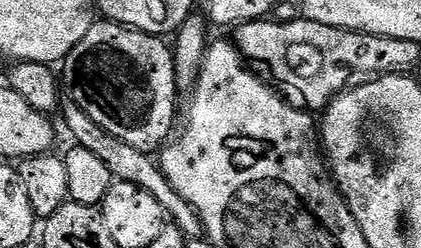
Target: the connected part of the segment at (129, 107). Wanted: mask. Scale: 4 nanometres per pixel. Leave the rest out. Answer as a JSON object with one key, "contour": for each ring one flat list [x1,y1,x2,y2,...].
{"contour":[[101,18,65,57,63,67,63,80,71,100,107,134,123,138,127,146,150,154,170,139,179,89,173,49,162,37]]}

